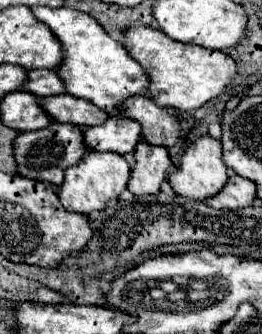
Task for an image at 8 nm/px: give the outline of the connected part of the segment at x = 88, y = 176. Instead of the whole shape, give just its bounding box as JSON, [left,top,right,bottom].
[58,151,130,215]

